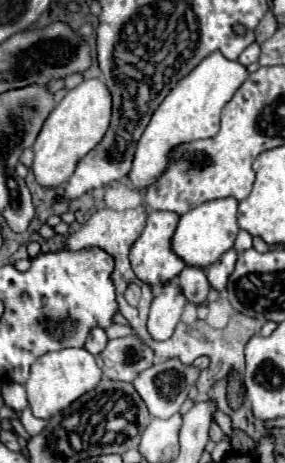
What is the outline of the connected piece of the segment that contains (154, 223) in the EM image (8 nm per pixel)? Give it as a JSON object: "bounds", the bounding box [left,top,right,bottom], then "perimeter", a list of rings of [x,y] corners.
{"bounds":[130,211,186,285],"perimeter":[[[152,211],[148,215],[148,223],[142,231],[142,235],[136,239],[136,243],[132,245],[130,249],[130,263],[132,263],[132,269],[136,273],[136,277],[142,281],[142,283],[148,283],[148,285],[158,285],[158,283],[168,283],[172,281],[186,265],[182,259],[178,259],[172,249],[170,249],[170,239],[176,231],[176,225],[178,225],[178,215],[176,213],[170,213],[170,211]]]}

